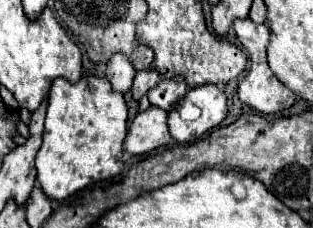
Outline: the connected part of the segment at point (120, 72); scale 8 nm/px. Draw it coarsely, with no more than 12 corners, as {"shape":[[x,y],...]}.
{"shape":[[112,54],[106,78],[118,92],[128,92],[134,66],[126,54]]}

